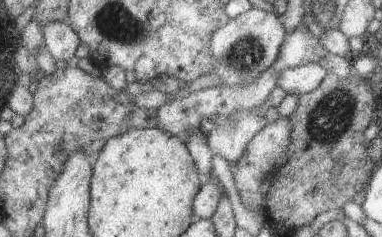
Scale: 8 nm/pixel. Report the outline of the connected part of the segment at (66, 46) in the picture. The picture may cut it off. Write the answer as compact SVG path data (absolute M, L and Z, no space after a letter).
M53 20L41 27L45 48L59 64L74 62L74 53L81 44L73 28L64 21Z

